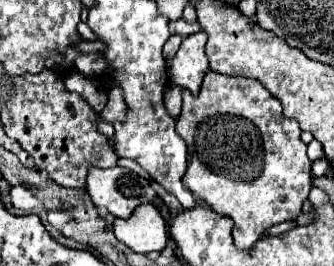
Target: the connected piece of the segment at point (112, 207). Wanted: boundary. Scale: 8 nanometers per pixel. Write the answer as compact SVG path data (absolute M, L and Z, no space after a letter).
M91 166L85 188L97 208L103 208L109 214L125 220L139 204L155 198L155 190L149 186L147 178L141 178L139 174L119 166Z

